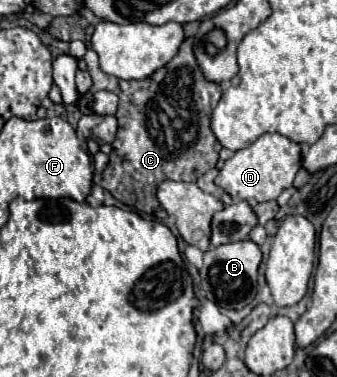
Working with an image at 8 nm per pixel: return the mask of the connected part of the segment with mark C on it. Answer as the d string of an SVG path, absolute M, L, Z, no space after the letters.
M191 40L181 44L177 56L165 64L165 68L159 68L151 78L145 80L127 82L105 74L99 68L99 58L91 48L83 60L93 78L91 92L111 90L119 96L119 110L115 116L121 122L113 142L113 152L107 168L93 176L93 182L111 192L113 198L135 208L137 212L153 214L159 210L155 192L163 180L173 178L195 182L201 174L217 164L217 138L207 126L207 118L211 118L211 112L221 98L221 88L219 84L207 82L201 76L191 50Z

